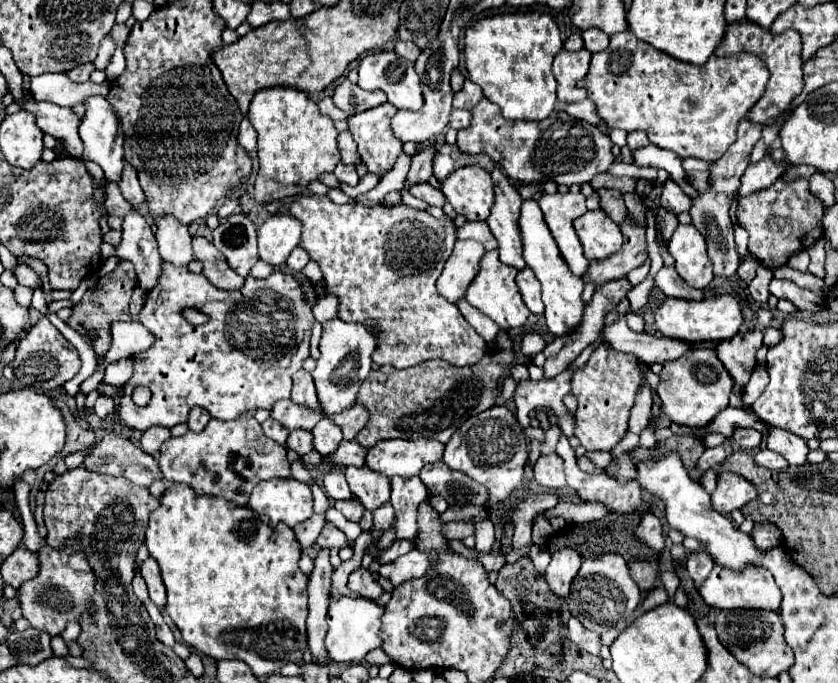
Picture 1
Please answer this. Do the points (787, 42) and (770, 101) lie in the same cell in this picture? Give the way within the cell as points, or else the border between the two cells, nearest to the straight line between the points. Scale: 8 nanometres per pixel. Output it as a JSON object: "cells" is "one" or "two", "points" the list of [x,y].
{"cells":"one","points":[[781,58],[786,89]]}

